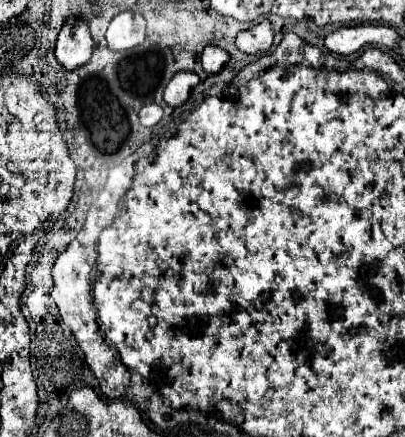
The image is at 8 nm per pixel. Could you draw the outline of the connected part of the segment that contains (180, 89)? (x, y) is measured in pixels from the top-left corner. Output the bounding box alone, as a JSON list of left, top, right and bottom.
[164,71,198,107]

